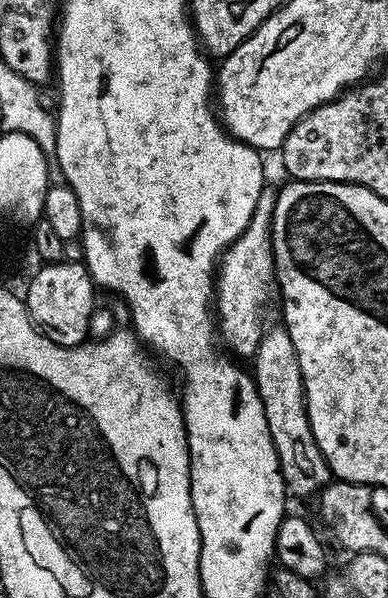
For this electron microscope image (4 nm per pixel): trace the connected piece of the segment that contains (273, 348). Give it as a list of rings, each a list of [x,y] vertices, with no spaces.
[[[270,325],[266,329],[257,353],[251,359],[251,373],[259,392],[259,400],[263,400],[263,416],[267,416],[271,444],[275,444],[286,491],[297,498],[312,499],[320,495],[331,481],[331,471],[315,440],[315,432],[311,432],[303,372],[299,372],[299,356],[295,356],[295,344],[291,344],[291,336],[284,325]]]

